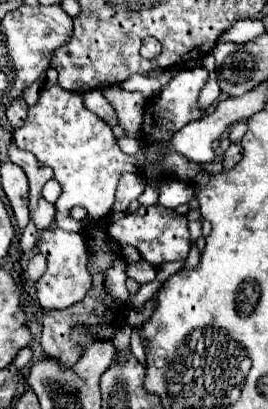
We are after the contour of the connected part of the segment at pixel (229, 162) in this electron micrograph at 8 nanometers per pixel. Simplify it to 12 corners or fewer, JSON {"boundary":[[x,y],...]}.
{"boundary":[[232,144],[224,152],[224,170],[242,160],[242,146]]}

